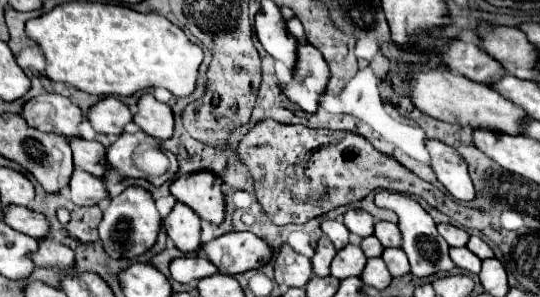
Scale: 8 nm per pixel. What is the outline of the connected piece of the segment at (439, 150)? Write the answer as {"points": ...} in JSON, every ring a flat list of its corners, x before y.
{"points":[[430,139,426,141,426,149,430,151,430,163,432,163,432,171,436,173,436,179,458,201,474,199,474,185,468,175,468,167,464,159,442,141]]}

